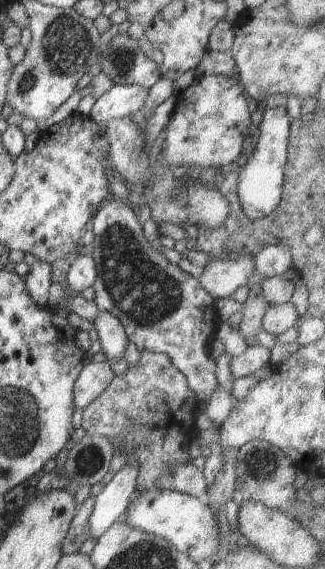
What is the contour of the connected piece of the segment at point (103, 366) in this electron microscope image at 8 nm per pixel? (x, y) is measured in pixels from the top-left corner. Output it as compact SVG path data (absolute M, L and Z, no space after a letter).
M88 361L76 379L74 406L77 413L91 405L108 388L115 377L108 361Z

